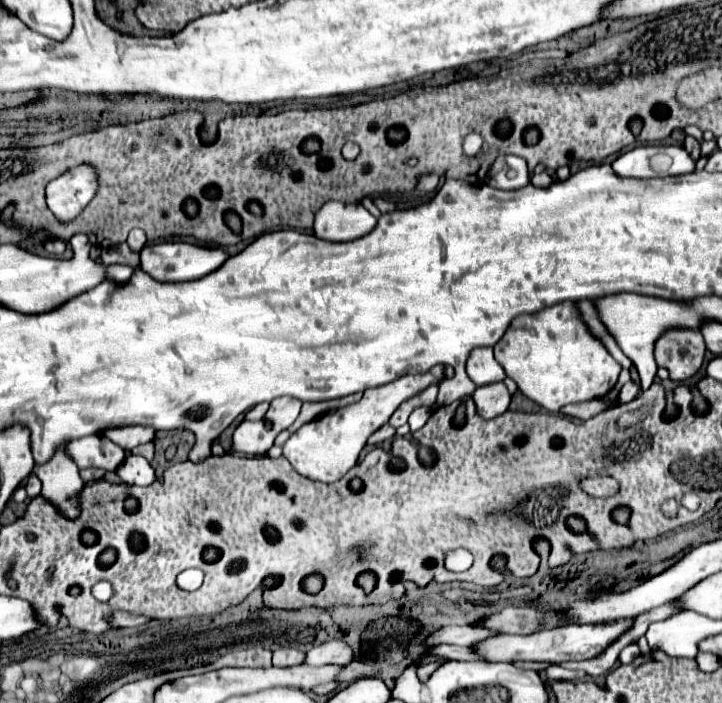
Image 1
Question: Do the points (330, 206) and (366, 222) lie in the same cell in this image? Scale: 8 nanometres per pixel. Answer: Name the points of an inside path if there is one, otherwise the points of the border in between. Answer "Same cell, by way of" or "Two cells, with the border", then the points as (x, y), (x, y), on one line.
Same cell, by way of (353, 217)

